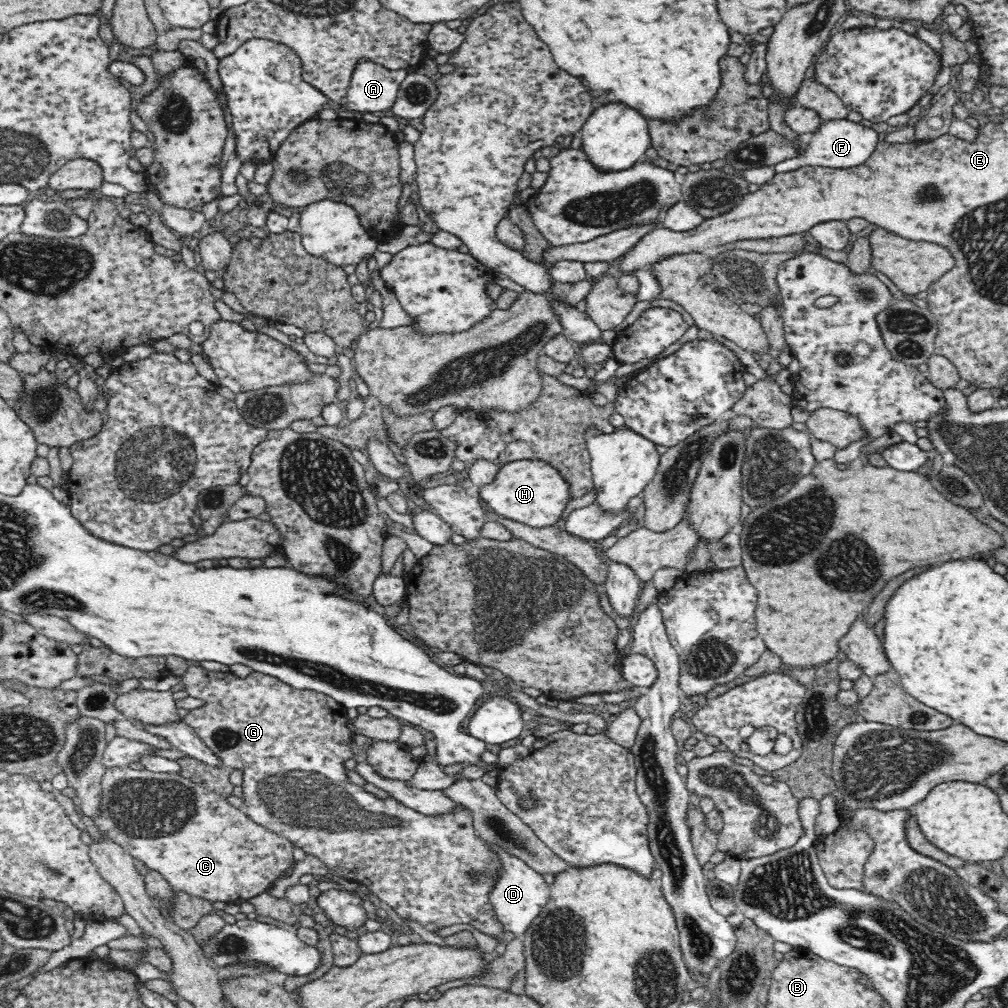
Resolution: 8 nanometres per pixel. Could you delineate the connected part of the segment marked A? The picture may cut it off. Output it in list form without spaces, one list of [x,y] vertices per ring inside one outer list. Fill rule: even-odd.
[[[371,60],[356,62],[347,88],[347,108],[354,112],[383,114],[392,108],[408,71],[393,71]]]

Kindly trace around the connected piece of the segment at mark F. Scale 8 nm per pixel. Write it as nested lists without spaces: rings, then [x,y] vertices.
[[[848,119],[822,121],[822,124],[812,133],[811,140],[803,155],[779,162],[773,166],[773,169],[777,173],[790,172],[801,166],[848,169],[864,164],[872,152],[876,150],[876,144],[878,144],[878,132],[871,127]]]

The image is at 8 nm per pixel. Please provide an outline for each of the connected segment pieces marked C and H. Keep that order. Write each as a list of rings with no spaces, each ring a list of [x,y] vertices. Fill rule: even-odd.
[[[129,767],[105,768],[100,780],[100,810],[96,817],[92,817],[96,829],[102,838],[120,845],[128,854],[138,860],[142,860],[150,871],[160,873],[168,882],[168,887],[174,891],[184,891],[194,897],[200,897],[211,903],[221,900],[226,903],[236,903],[242,900],[249,900],[260,892],[267,891],[278,878],[285,876],[286,870],[292,864],[292,843],[283,836],[275,834],[264,826],[253,822],[242,810],[230,805],[225,798],[211,791],[200,783],[192,782],[184,778],[180,773],[157,773],[146,769],[136,770]]]
[[[538,458],[502,463],[492,484],[475,489],[489,508],[504,518],[524,523],[532,528],[555,525],[562,519],[566,504],[572,499],[570,486],[557,468]]]

